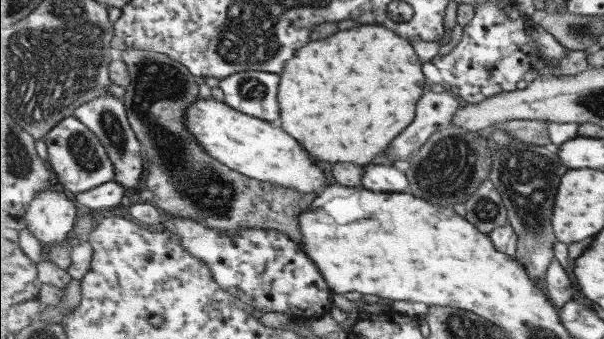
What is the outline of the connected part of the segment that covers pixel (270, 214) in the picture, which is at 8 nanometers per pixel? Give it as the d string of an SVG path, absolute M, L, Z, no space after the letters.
M126 48L121 51L121 57L131 75L125 106L129 122L142 142L145 159L145 173L138 192L151 191L154 195L151 204L168 215L192 218L228 235L250 228L266 228L281 231L294 242L302 242L300 216L310 209L312 197L320 193L307 194L274 182L252 179L208 155L185 124L187 107L200 97L196 76L183 63L154 51Z

